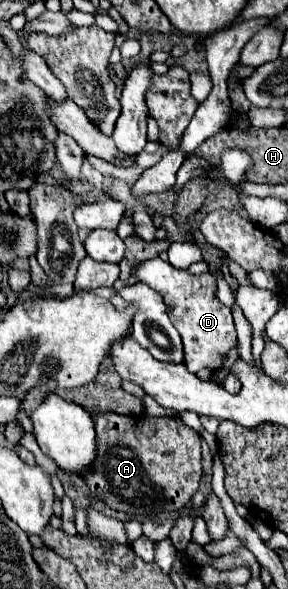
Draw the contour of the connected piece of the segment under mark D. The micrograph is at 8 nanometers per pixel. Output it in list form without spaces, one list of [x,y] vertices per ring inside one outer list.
[[[161,258],[143,262],[137,268],[137,278],[155,288],[171,310],[171,322],[183,340],[183,362],[191,372],[211,368],[219,370],[227,360],[229,350],[237,344],[231,308],[221,304],[215,296],[215,276],[211,272],[191,276],[187,270],[177,270]]]

